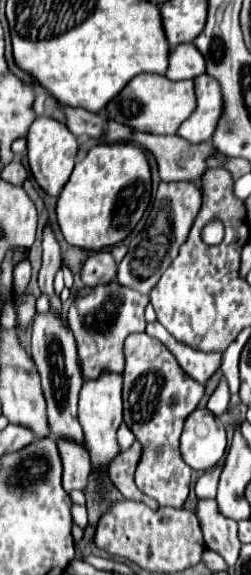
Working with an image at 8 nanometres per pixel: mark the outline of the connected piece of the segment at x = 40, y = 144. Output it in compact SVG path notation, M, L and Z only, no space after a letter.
M37 117L33 121L27 133L27 157L29 157L29 167L35 181L47 195L57 197L61 193L61 189L65 187L73 171L75 155L77 155L77 139L63 123L49 117Z

